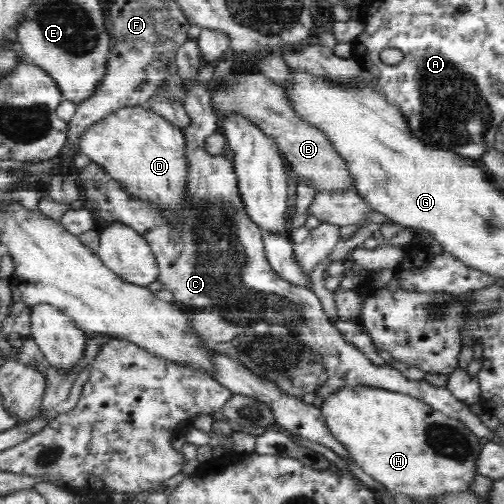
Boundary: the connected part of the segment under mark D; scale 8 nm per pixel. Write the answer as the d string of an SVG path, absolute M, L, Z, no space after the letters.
M149 105L122 106L106 112L102 118L84 128L75 144L78 152L101 164L134 197L166 207L179 202L183 193L182 180L186 174L184 133Z

